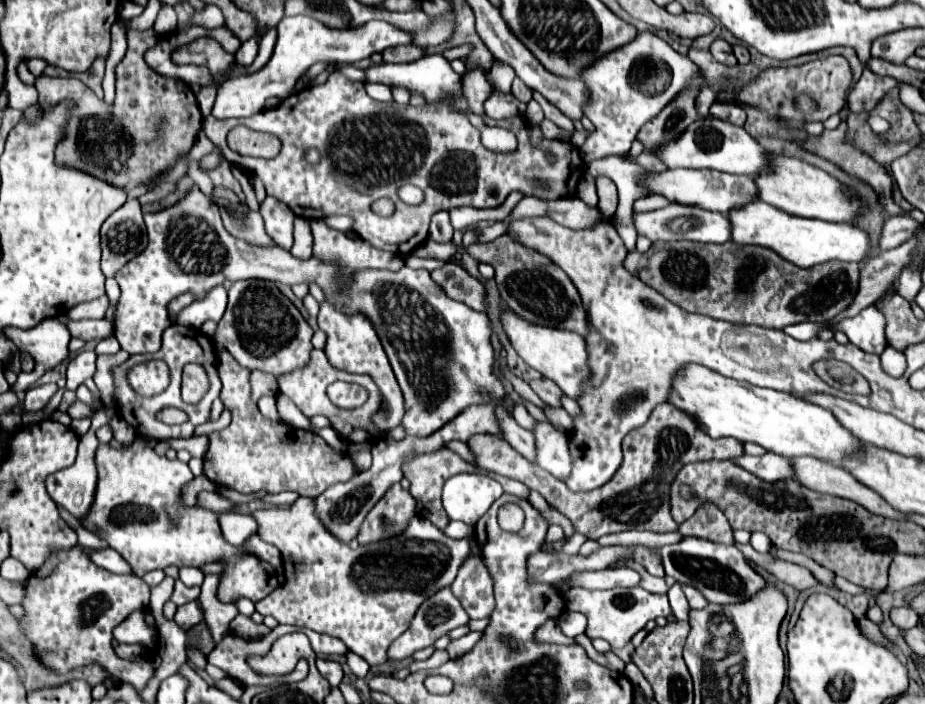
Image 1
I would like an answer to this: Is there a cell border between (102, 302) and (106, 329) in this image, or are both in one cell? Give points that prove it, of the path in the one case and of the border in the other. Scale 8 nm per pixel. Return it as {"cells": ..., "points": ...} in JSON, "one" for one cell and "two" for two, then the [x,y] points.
{"cells":"two","points":[[65,316],[65,318],[69,319],[69,322],[83,321],[84,319],[100,320],[105,318]]}

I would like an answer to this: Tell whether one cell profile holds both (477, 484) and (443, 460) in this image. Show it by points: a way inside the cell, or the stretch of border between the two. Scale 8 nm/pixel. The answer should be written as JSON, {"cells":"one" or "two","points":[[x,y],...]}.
{"cells":"two","points":[[448,521],[446,510],[441,504],[441,492],[444,483],[450,477],[460,473],[470,472],[472,474],[476,472],[477,474],[487,474]]}

